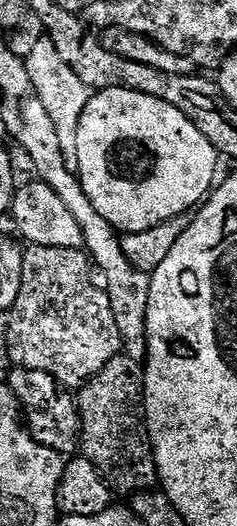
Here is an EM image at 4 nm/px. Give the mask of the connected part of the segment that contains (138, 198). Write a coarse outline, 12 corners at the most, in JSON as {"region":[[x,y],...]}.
{"region":[[98,90],[77,176],[116,231],[190,214],[221,154],[177,107]]}

